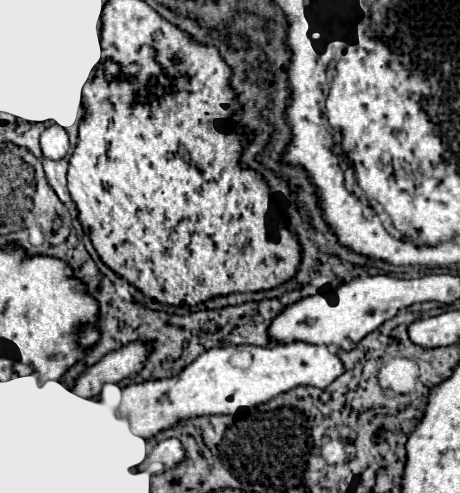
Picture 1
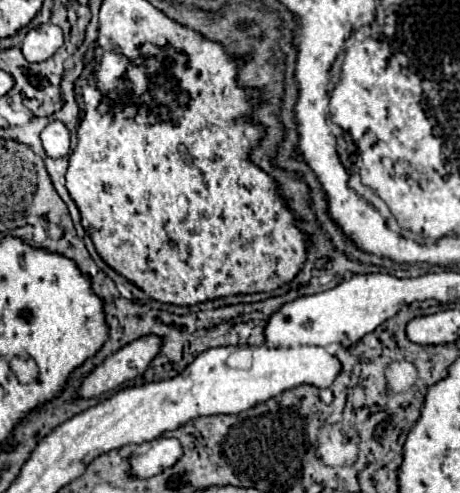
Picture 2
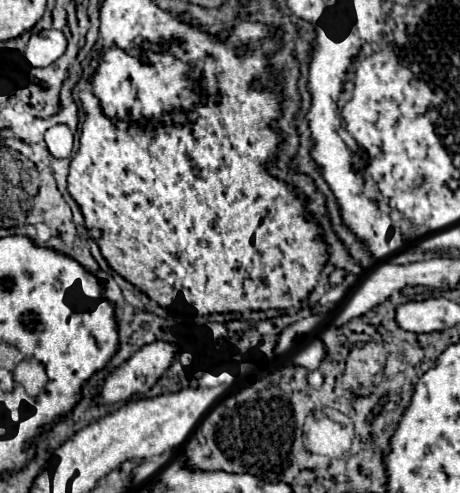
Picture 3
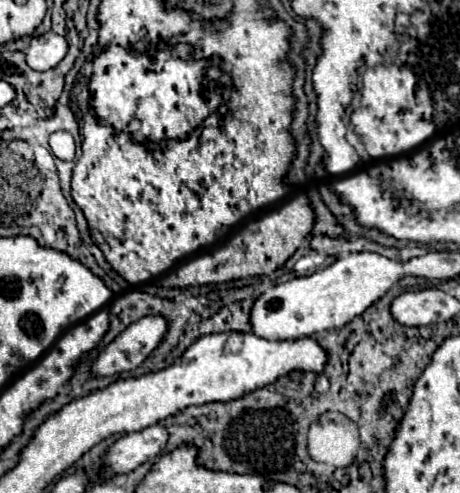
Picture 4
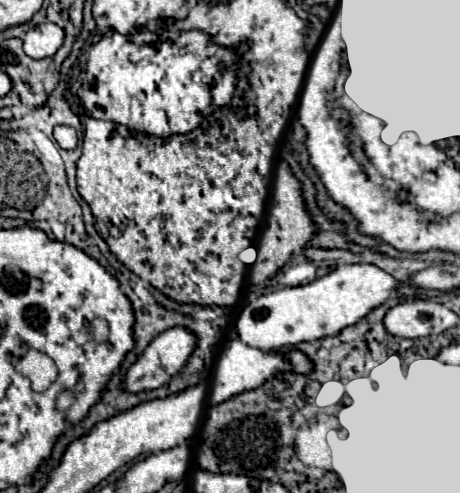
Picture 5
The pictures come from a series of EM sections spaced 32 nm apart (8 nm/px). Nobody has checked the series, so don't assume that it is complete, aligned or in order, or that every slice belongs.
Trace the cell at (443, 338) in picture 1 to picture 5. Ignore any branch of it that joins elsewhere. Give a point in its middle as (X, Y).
(412, 319)

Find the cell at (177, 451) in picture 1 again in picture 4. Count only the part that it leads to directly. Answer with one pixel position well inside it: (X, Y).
(133, 450)

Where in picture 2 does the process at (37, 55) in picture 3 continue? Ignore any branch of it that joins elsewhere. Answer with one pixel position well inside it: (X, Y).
(39, 45)

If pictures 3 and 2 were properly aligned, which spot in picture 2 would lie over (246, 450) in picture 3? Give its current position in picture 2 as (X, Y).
(255, 463)

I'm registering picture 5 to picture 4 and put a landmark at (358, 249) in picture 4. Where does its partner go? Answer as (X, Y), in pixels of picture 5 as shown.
(353, 262)

